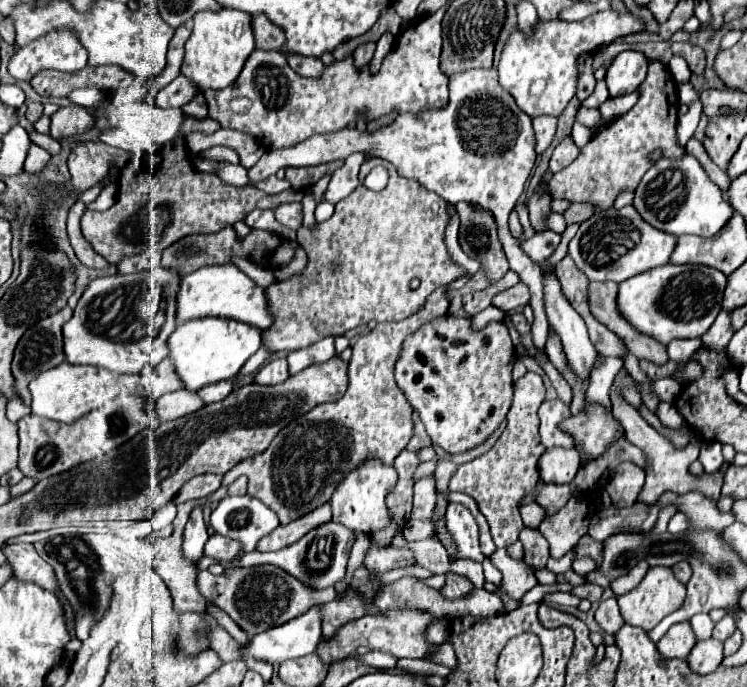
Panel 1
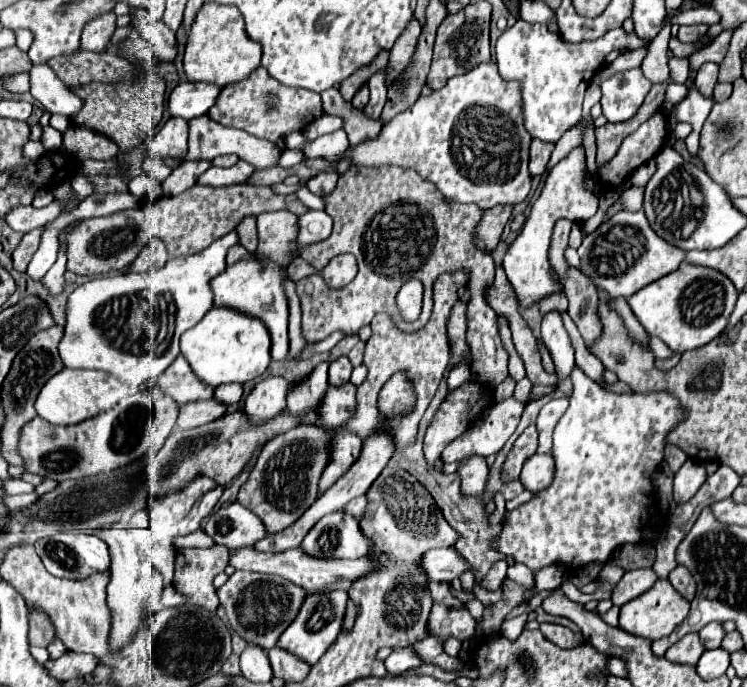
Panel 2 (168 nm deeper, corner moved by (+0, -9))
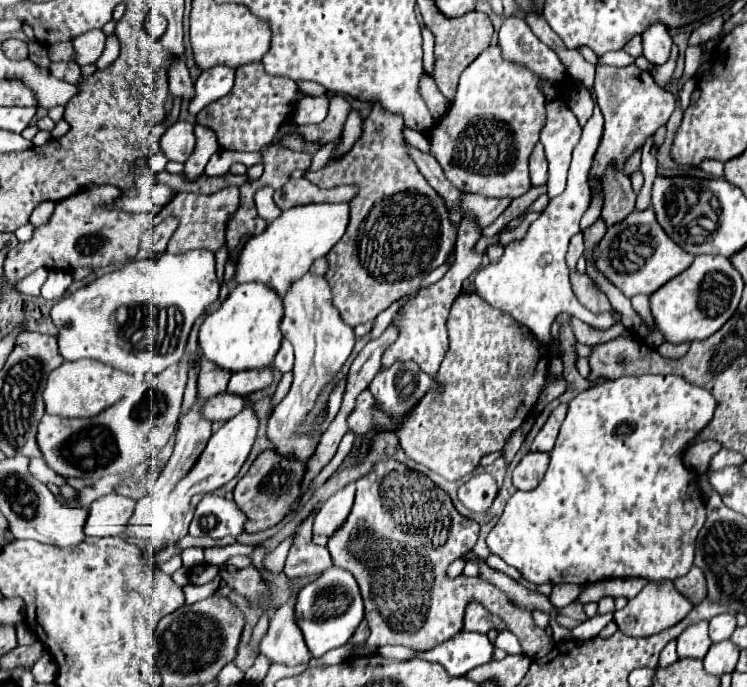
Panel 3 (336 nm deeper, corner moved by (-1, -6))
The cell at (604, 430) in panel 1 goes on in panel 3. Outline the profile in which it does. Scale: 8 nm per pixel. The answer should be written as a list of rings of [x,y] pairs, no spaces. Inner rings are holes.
[[[650,374],[648,376],[626,376],[594,385],[592,392],[580,392],[568,406],[568,414],[560,428],[556,446],[550,452],[548,472],[544,474],[538,488],[534,488],[530,492],[518,490],[508,500],[498,524],[488,534],[490,552],[500,556],[506,564],[514,566],[522,574],[522,580],[536,584],[536,586],[542,586],[542,584],[584,586],[584,584],[608,580],[608,578],[644,578],[648,582],[662,582],[662,580],[674,582],[674,578],[686,576],[694,564],[696,536],[706,522],[706,504],[704,504],[702,492],[698,490],[698,476],[694,472],[686,470],[686,466],[682,462],[682,450],[686,450],[686,446],[692,446],[696,442],[696,436],[700,434],[700,430],[714,416],[714,406],[716,406],[716,402],[714,402],[714,396],[710,394],[710,390],[706,390],[702,386],[694,386],[678,376],[650,376]]]

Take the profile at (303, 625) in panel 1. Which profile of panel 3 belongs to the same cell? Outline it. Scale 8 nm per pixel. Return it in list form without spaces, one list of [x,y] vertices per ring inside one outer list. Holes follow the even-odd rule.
[[[330,566],[330,570],[324,570],[314,582],[306,584],[298,592],[296,618],[312,658],[320,658],[328,650],[344,646],[364,618],[364,602],[354,576],[338,566]]]

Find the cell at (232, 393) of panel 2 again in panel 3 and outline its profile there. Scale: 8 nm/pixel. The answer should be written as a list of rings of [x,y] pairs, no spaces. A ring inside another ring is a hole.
[[[264,366],[262,370],[246,370],[232,374],[228,382],[228,392],[238,396],[248,396],[256,390],[264,390],[272,384],[272,366]]]

